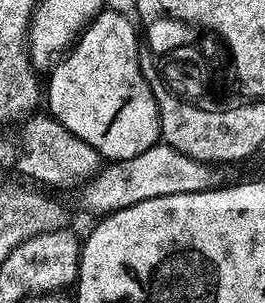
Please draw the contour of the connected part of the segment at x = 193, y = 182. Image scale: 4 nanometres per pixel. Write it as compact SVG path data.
M158 142L135 158L106 163L84 185L85 204L91 211L101 212L97 214L108 214L127 206L135 206L135 202L143 202L147 198L207 192L218 187L217 172L214 165L187 158L187 154L179 154L179 150L175 150L170 144Z

